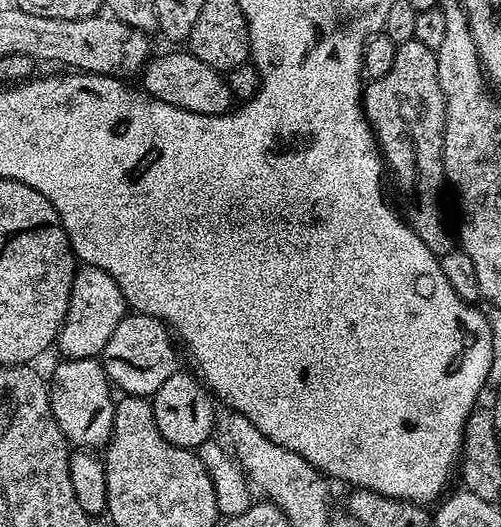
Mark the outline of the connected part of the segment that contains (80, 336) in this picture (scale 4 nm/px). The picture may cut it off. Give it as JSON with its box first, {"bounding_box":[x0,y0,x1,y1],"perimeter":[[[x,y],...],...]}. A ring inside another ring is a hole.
{"bounding_box":[56,264,127,360],"perimeter":[[[91,264],[79,267],[72,278],[68,310],[56,341],[57,351],[62,351],[61,355],[67,360],[92,360],[101,357],[104,346],[108,346],[108,338],[112,338],[112,330],[120,326],[127,314],[126,299],[112,274]]]}

